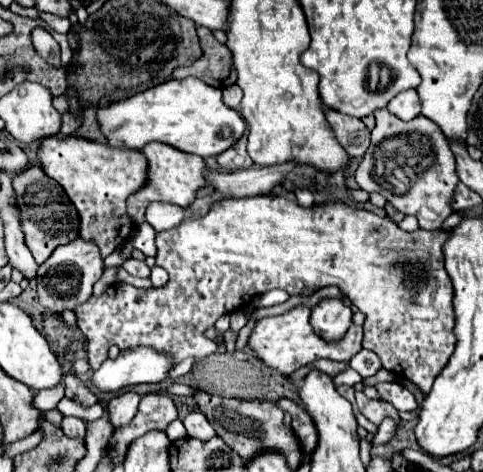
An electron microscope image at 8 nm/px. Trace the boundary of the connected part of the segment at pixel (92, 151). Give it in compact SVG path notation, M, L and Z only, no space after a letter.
M45 137L39 141L37 159L41 169L55 179L73 201L81 217L81 239L93 241L105 259L117 247L121 247L133 229L133 223L125 211L125 199L143 187L147 179L147 159L137 149L113 147L107 141L91 141L85 137Z

